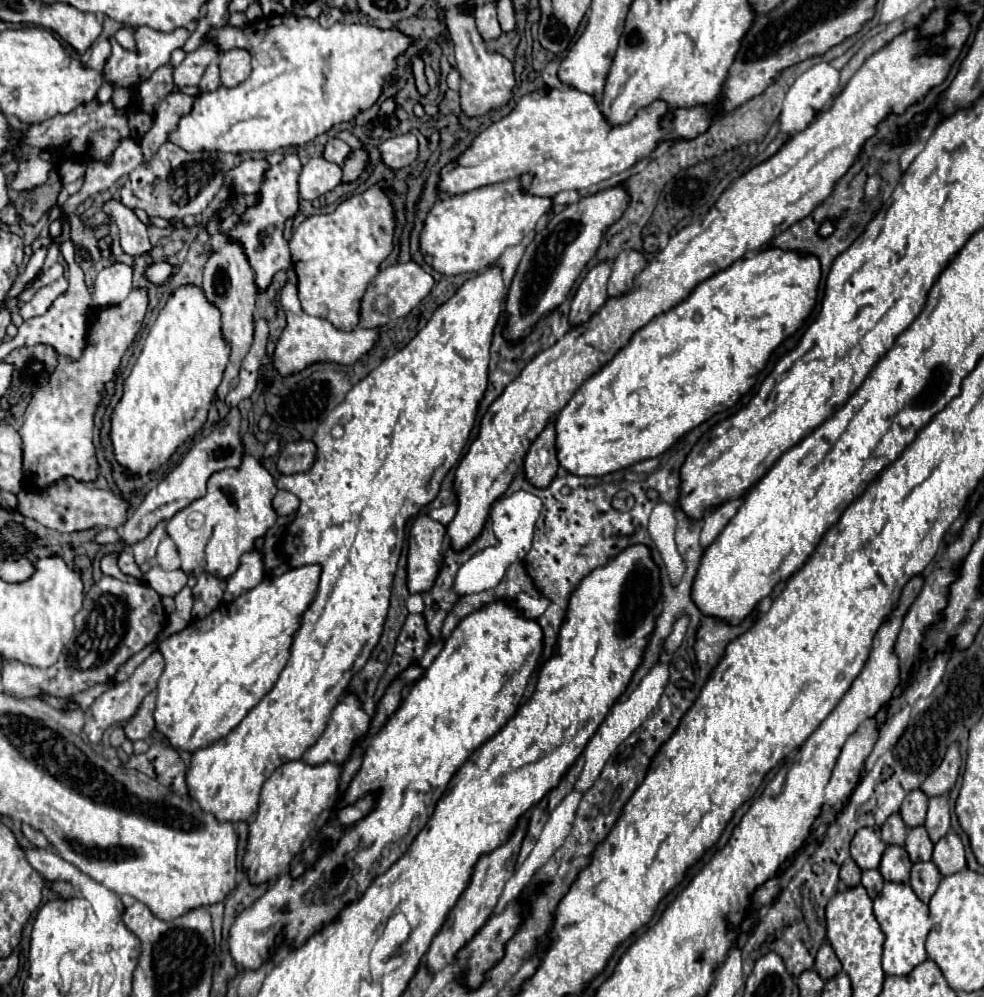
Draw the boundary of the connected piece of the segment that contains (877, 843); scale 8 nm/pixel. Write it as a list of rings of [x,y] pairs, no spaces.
[[[864,827],[856,831],[850,843],[850,857],[860,869],[878,869],[884,849],[886,845],[882,843],[878,831],[872,827]]]

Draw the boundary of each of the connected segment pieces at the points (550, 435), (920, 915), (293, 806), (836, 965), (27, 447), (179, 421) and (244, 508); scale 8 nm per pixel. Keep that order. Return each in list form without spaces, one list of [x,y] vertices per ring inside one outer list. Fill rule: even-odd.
[[[552,419],[526,453],[524,475],[528,483],[532,483],[534,487],[548,487],[548,483],[554,479],[558,471],[554,439],[556,439],[556,431],[554,431],[554,419]]]
[[[884,883],[884,889],[874,899],[874,915],[884,933],[884,951],[882,951],[882,969],[886,975],[904,977],[916,965],[928,959],[924,941],[928,931],[932,929],[932,921],[928,915],[928,905],[922,903],[910,885],[904,883]]]
[[[288,761],[272,773],[262,787],[256,817],[248,825],[248,843],[242,857],[242,867],[252,885],[272,881],[290,869],[292,861],[304,849],[304,843],[318,829],[318,817],[324,817],[330,805],[336,803],[338,779],[340,767],[334,763],[312,767],[304,761]]]
[[[824,943],[824,945],[818,949],[814,969],[816,969],[816,973],[818,973],[824,981],[832,979],[834,975],[838,975],[838,973],[842,971],[842,965],[840,965],[838,957],[836,957],[834,949],[832,949],[828,943]]]
[[[132,289],[130,295],[126,297],[126,301],[122,301],[120,305],[100,309],[98,315],[92,319],[92,327],[90,327],[90,331],[96,331],[96,341],[94,343],[90,341],[86,345],[86,349],[78,361],[74,361],[74,363],[60,361],[60,365],[56,367],[58,373],[54,373],[50,383],[46,387],[38,389],[36,395],[32,397],[32,401],[24,413],[22,425],[20,425],[20,437],[22,437],[22,445],[24,445],[24,481],[22,481],[22,487],[26,491],[42,491],[62,477],[74,477],[78,481],[96,479],[98,463],[96,463],[94,445],[92,445],[92,425],[94,425],[96,405],[102,397],[104,383],[114,379],[114,371],[118,369],[122,355],[126,353],[130,343],[134,341],[138,329],[142,327],[146,307],[148,307],[146,291],[144,289]]]
[[[200,287],[176,289],[148,331],[142,353],[124,381],[122,399],[110,417],[114,459],[130,477],[158,471],[204,425],[228,357],[230,347],[220,331],[220,311],[206,301]]]
[[[244,455],[240,467],[232,467],[232,469],[224,469],[224,471],[216,471],[210,475],[208,483],[206,483],[206,495],[196,499],[194,503],[190,503],[188,507],[184,507],[182,511],[178,511],[168,523],[166,523],[166,531],[172,537],[172,541],[178,547],[180,559],[182,559],[182,571],[184,573],[194,573],[200,575],[202,571],[216,575],[218,579],[228,579],[240,565],[240,557],[248,551],[254,549],[254,541],[258,537],[262,537],[270,527],[274,527],[278,515],[272,507],[272,497],[276,495],[276,483],[274,477],[260,465],[260,461],[256,461],[252,455]],[[202,515],[202,525],[192,529],[189,519],[200,519]]]

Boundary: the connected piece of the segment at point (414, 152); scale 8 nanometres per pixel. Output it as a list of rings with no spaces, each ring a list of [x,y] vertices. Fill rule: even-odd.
[[[404,133],[398,137],[386,139],[378,149],[382,153],[382,161],[392,169],[406,167],[418,157],[418,141],[414,133]]]

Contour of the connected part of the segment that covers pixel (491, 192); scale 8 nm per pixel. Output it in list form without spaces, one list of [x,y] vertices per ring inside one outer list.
[[[530,175],[474,189],[464,195],[444,195],[430,209],[420,231],[420,253],[424,261],[442,275],[478,273],[504,253],[508,245],[518,245],[524,233],[534,231],[538,219],[550,211],[552,201],[528,195]]]

